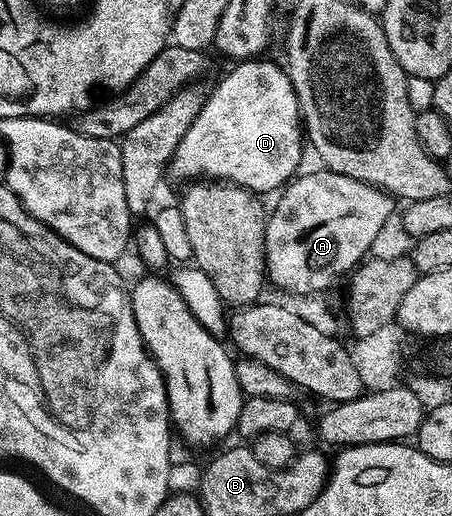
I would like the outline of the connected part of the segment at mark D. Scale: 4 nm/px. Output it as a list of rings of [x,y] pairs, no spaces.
[[[245,59],[234,64],[237,66],[225,81],[208,94],[207,104],[167,166],[170,174],[178,173],[181,183],[194,179],[230,181],[252,193],[266,195],[288,185],[302,168],[303,125],[293,84],[282,66],[280,69],[273,61],[261,60],[265,59]]]

